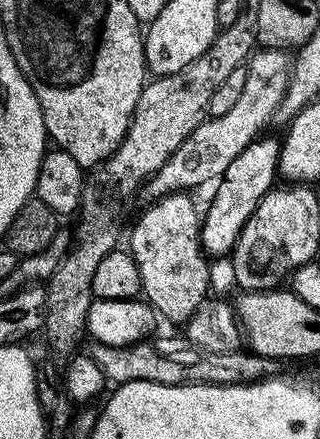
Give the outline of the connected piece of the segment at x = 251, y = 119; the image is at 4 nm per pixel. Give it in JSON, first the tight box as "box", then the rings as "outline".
{"box":[145,49,292,200],"outline":[[[269,49],[255,50],[254,54],[248,60],[246,67],[246,80],[244,81],[244,90],[241,91],[240,97],[236,100],[236,105],[232,105],[232,109],[228,109],[228,113],[223,115],[215,115],[208,117],[197,127],[192,134],[180,145],[180,149],[176,149],[165,165],[153,175],[145,184],[145,194],[150,194],[151,200],[162,198],[164,195],[179,192],[181,189],[190,189],[186,187],[202,187],[205,183],[213,184],[222,178],[224,169],[228,169],[228,165],[232,165],[232,161],[236,161],[236,157],[240,153],[244,153],[244,149],[252,140],[259,138],[263,134],[262,129],[266,122],[275,114],[279,114],[282,99],[286,95],[286,90],[290,87],[290,76],[292,74],[292,59],[287,52],[271,51]]]}

